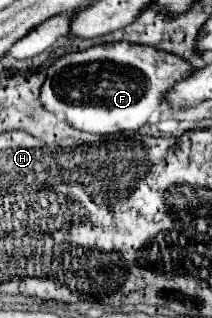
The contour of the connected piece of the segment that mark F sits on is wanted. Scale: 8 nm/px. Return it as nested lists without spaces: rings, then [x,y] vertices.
[[[101,43],[95,47],[89,47],[85,51],[73,51],[57,59],[47,69],[47,79],[41,85],[39,101],[43,109],[59,115],[63,113],[65,121],[73,125],[75,129],[95,133],[95,135],[111,135],[119,131],[137,131],[145,125],[147,117],[153,111],[159,111],[163,105],[163,93],[173,87],[177,81],[185,79],[191,73],[189,65],[165,51],[159,51],[155,47],[145,45],[131,45],[131,43]]]

